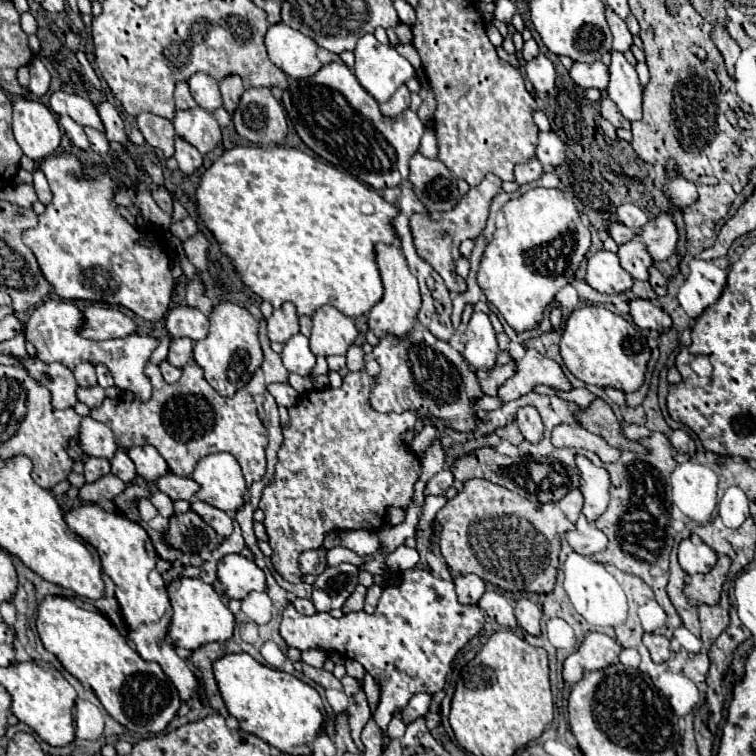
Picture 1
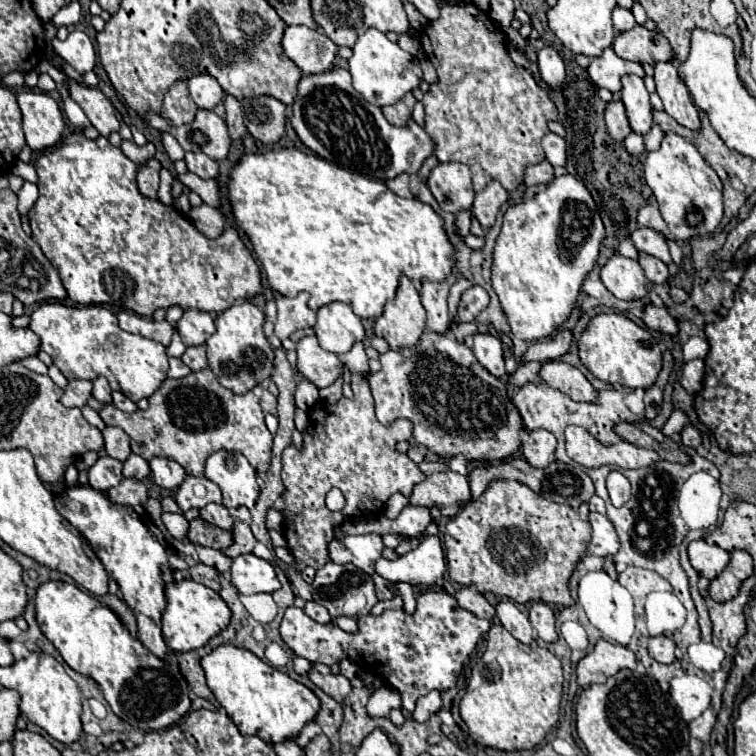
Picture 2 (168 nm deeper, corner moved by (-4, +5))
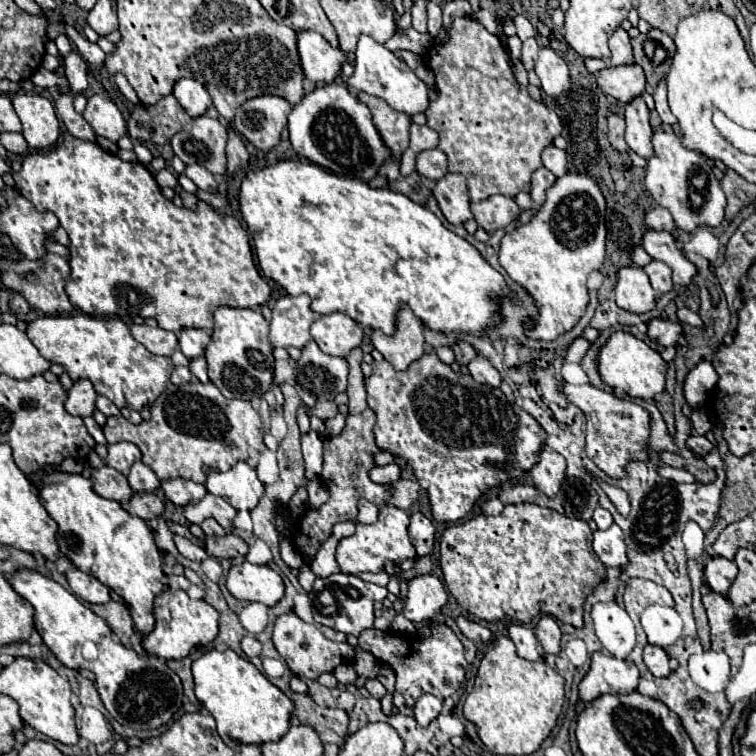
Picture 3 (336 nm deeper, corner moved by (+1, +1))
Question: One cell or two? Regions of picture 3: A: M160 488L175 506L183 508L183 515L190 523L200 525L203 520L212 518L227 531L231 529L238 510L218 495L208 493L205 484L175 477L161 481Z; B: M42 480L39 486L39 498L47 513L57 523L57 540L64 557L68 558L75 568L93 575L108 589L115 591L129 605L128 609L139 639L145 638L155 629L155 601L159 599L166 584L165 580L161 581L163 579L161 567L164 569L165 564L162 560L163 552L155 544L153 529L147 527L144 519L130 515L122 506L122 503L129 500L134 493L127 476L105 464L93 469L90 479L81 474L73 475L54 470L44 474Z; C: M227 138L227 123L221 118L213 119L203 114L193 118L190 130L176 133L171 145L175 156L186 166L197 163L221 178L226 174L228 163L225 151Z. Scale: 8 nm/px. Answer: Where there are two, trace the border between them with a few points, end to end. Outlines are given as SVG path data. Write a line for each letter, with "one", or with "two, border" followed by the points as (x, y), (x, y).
A: two, border (207, 493), (198, 500), (181, 506)
B: two, border (90, 479), (92, 488), (98, 494), (121, 503)
C: one

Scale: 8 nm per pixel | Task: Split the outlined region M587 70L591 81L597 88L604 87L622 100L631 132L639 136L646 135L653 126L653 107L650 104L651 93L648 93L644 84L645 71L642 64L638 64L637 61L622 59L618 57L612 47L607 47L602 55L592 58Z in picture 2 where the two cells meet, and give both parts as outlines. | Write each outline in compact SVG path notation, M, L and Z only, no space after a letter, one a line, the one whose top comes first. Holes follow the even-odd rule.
M612 47L604 49L602 55L593 57L587 70L591 81L593 81L597 88L604 87L615 96L620 96L621 94L621 79L625 75L645 77L642 64L618 57Z
M625 75L621 79L622 91L619 96L626 109L631 132L646 135L653 126L653 107L644 80L638 75Z

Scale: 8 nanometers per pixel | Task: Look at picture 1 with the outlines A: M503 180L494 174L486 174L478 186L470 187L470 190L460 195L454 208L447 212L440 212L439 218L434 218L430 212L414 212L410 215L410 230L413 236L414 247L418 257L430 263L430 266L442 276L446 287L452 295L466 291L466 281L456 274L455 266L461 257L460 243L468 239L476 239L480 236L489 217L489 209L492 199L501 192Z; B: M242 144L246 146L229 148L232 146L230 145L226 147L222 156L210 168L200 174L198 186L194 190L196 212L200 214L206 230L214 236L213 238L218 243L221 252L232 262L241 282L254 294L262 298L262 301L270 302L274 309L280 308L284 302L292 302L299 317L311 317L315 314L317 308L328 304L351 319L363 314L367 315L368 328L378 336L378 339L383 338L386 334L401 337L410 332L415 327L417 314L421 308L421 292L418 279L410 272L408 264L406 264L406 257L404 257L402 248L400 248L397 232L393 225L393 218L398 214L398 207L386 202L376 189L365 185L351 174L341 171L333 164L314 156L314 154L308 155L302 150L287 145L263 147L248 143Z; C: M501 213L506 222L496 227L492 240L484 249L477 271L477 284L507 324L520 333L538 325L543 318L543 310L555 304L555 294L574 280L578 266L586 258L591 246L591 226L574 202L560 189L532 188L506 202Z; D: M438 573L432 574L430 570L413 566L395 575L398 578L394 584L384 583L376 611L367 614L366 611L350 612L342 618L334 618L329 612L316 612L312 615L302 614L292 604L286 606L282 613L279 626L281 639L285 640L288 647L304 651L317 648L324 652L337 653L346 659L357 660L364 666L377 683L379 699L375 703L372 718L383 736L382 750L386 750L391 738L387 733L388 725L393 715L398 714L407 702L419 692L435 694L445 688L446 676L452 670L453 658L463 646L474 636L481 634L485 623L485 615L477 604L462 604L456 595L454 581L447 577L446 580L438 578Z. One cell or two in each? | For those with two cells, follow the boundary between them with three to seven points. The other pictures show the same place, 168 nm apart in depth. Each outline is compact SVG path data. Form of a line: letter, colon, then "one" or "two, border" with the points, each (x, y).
A: one
B: two, border (397, 242), (378, 242), (373, 248), (382, 294), (367, 314)
C: one
D: one

